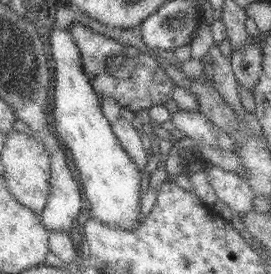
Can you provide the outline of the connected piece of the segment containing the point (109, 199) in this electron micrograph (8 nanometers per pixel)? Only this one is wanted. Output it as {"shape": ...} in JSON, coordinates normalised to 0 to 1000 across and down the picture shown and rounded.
{"shape":[[[188,106],[181,124],[185,186],[192,186],[192,223],[207,288],[199,310],[199,376],[192,383],[192,431],[199,431],[199,464],[207,489],[244,526],[247,555],[266,558],[266,580],[280,599],[280,617],[295,635],[295,675],[332,737],[339,759],[328,788],[347,788],[362,807],[387,814],[417,832],[435,832],[454,854],[476,854],[502,825],[517,818],[520,777],[520,672],[524,635],[494,584],[472,569],[472,558],[439,526],[439,511],[421,493],[413,460],[399,434],[376,416],[373,354],[347,332],[332,285],[306,255],[306,215],[280,164],[280,146],[258,109]]]}

